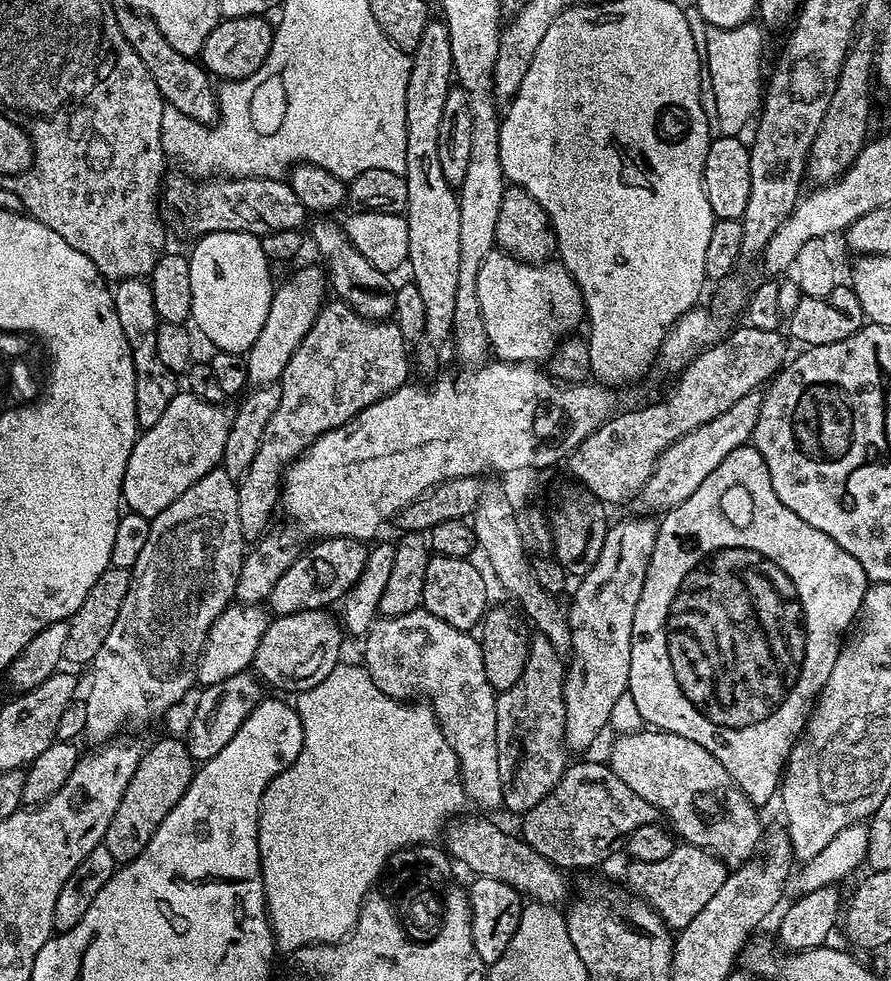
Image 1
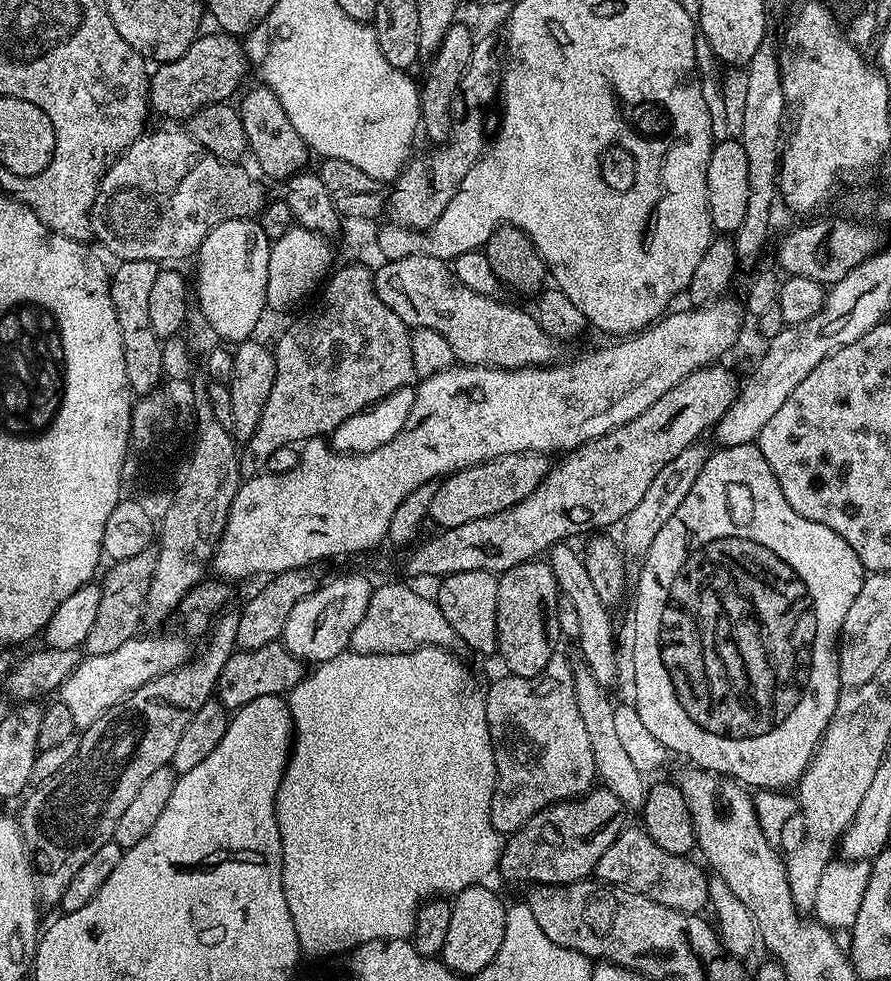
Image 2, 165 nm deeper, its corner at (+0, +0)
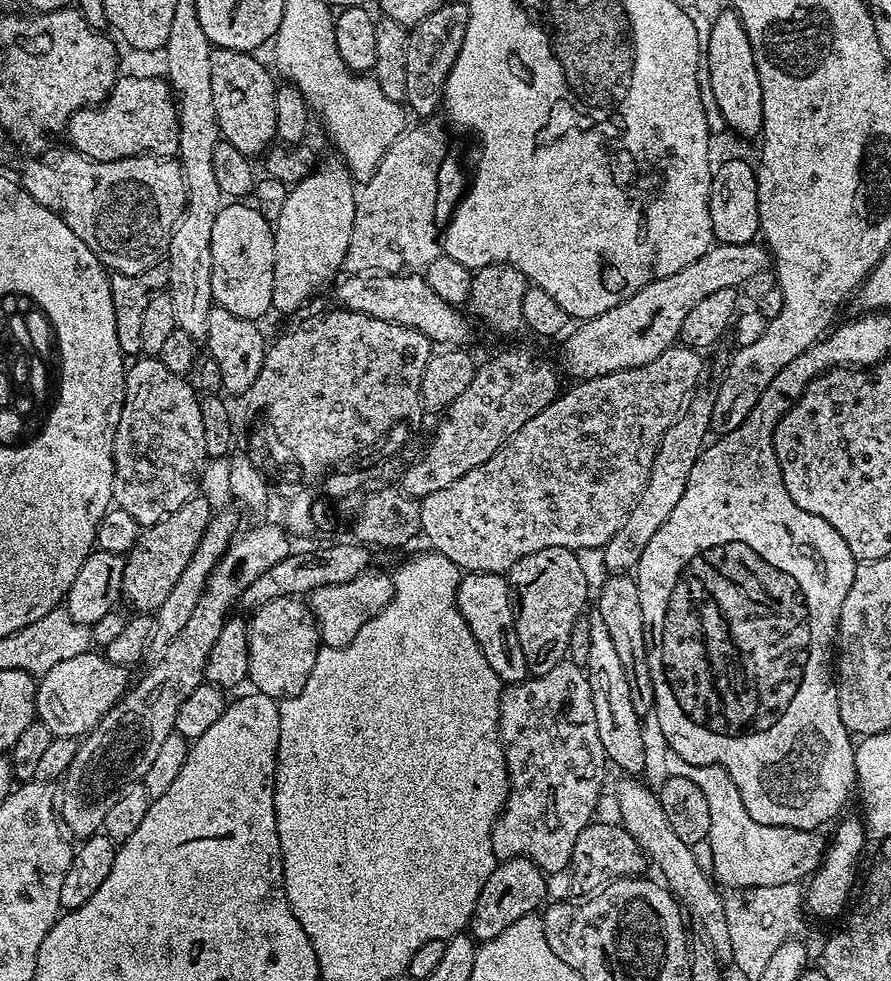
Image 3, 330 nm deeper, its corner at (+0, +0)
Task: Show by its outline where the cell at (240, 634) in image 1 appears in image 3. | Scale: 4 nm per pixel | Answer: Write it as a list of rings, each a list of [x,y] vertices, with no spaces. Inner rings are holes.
[[[96,650],[78,654],[78,658],[70,658],[67,662],[58,662],[58,666],[39,677],[36,686],[36,714],[39,723],[46,725],[53,736],[87,736],[128,691],[128,672],[125,665],[110,662],[107,655]]]

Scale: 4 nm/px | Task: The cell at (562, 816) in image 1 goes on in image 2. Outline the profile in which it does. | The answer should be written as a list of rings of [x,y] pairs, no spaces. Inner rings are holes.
[[[603,786],[593,787],[591,792],[575,800],[562,800],[544,808],[504,840],[499,875],[523,886],[575,884],[577,880],[591,877],[598,858],[606,854],[606,846],[622,830],[622,824],[612,820],[619,812],[622,812],[620,799]]]

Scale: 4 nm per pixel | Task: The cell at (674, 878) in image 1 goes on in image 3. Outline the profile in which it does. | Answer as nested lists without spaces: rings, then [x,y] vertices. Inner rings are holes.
[[[619,822],[613,824],[588,824],[578,834],[578,842],[574,842],[572,861],[569,862],[567,871],[572,872],[573,897],[584,898],[595,893],[606,884],[612,884],[615,880],[624,880],[627,876],[643,877],[644,867],[649,867],[650,861],[644,851],[638,846],[638,842],[629,834],[624,825]]]

